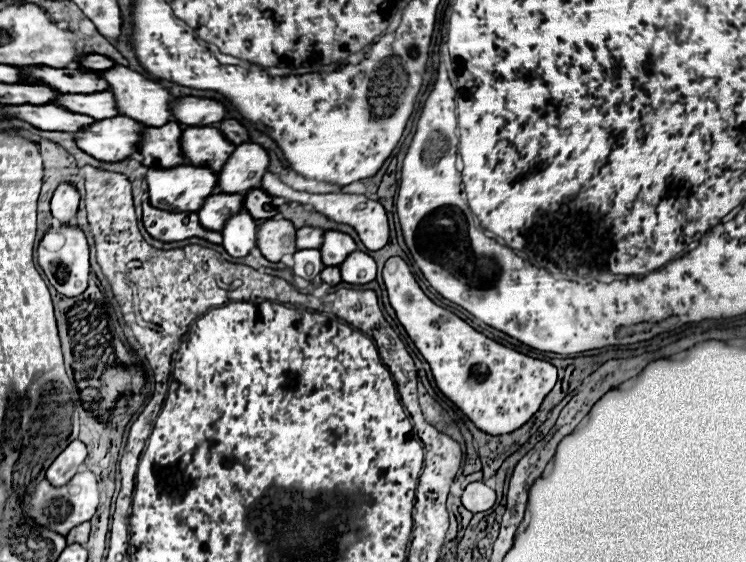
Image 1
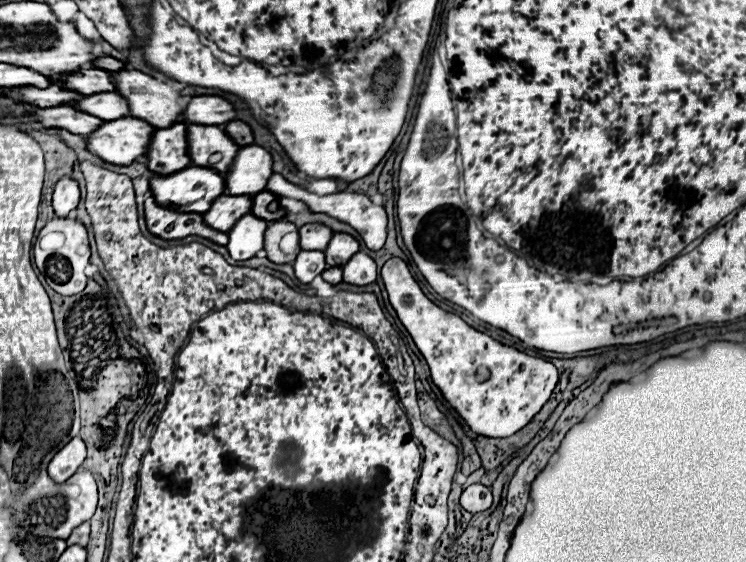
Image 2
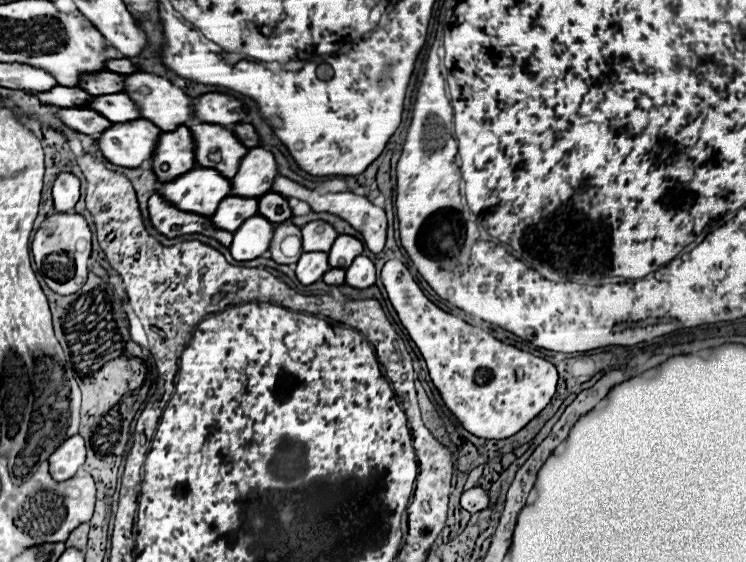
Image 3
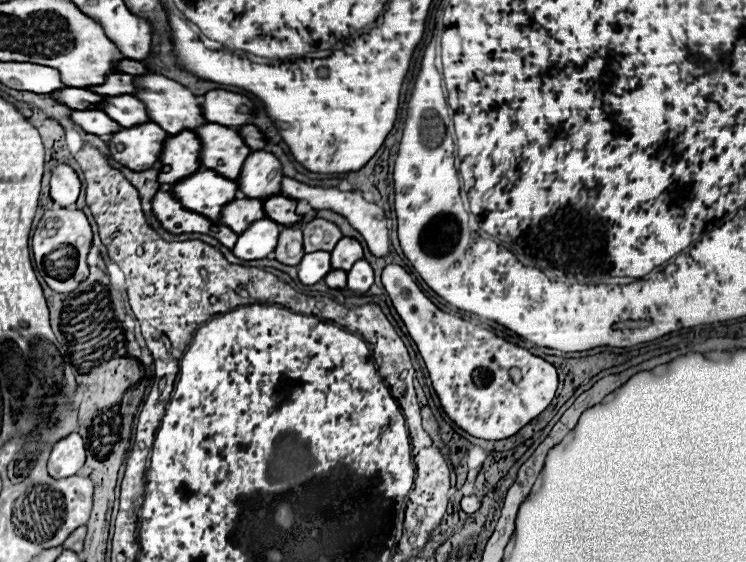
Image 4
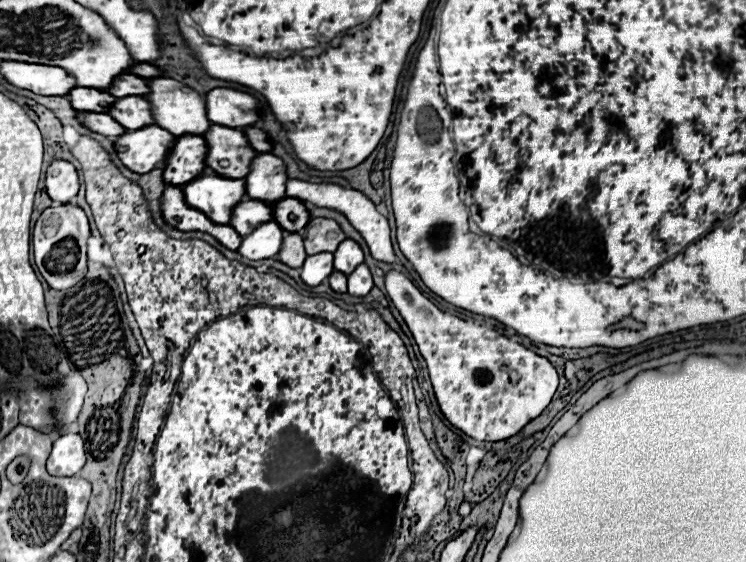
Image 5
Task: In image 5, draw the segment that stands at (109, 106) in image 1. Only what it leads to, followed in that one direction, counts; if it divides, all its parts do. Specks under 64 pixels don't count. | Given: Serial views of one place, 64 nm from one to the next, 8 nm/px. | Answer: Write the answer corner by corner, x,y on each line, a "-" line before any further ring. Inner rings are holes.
124,96
124,98
118,98
112,104
112,108
108,110
108,114
116,122
120,122
126,130
144,128
148,124
154,124
154,116
150,112
150,104
142,96

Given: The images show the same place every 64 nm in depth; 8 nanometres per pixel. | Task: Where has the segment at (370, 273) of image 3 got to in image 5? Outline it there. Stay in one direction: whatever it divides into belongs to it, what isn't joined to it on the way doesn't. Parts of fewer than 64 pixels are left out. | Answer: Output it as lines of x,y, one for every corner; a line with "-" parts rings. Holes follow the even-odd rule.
358,264
356,270
348,276
348,292
352,296
366,296
372,290
372,274
366,264

